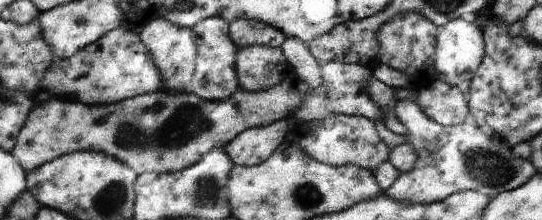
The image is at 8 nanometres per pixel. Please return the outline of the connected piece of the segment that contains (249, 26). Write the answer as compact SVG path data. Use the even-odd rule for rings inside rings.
M240 18L229 25L231 26L232 41L239 48L254 44L269 48L281 48L286 39L281 31L261 21Z

